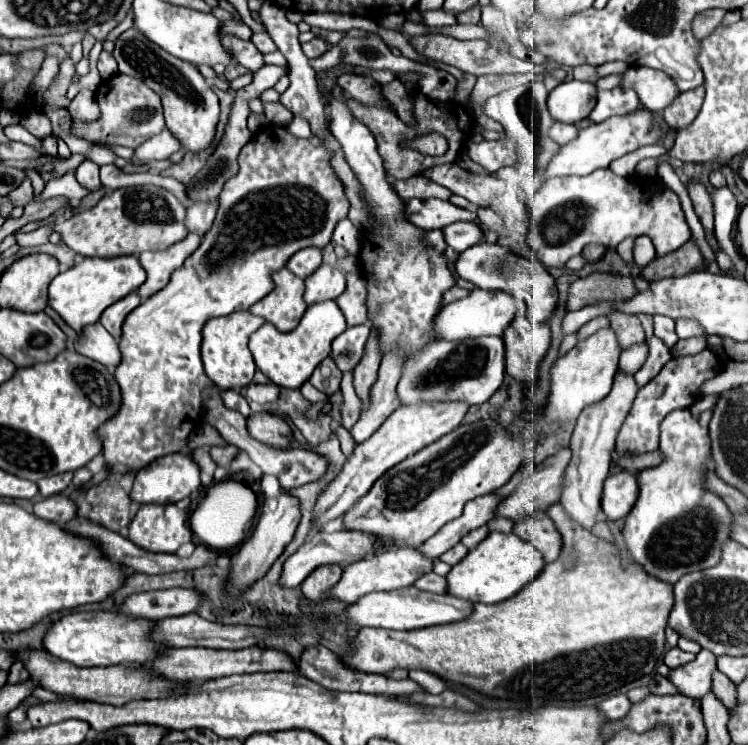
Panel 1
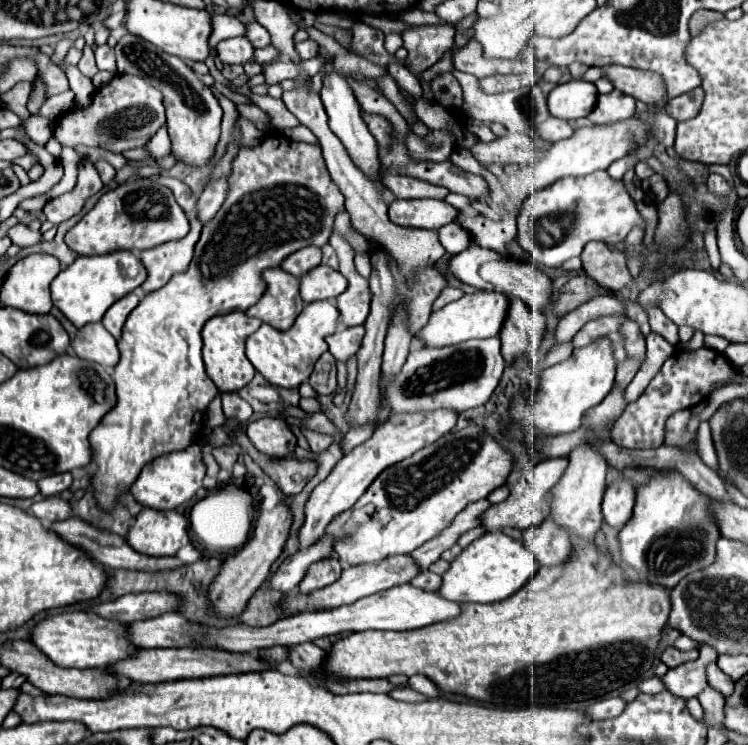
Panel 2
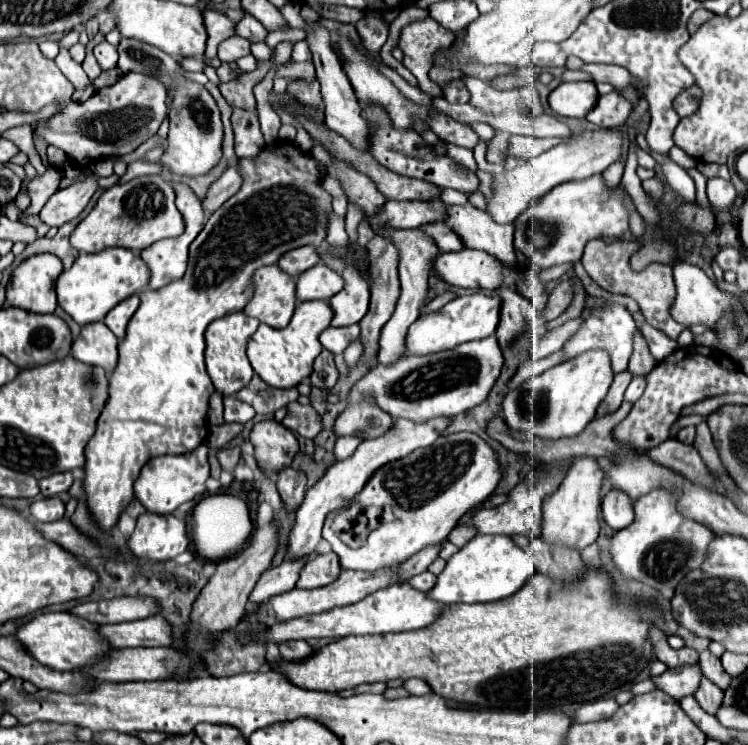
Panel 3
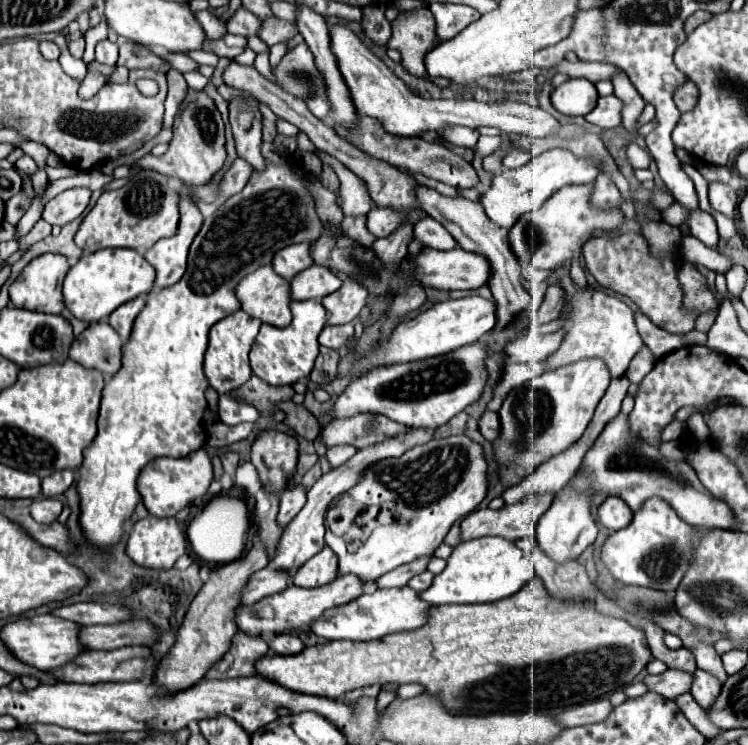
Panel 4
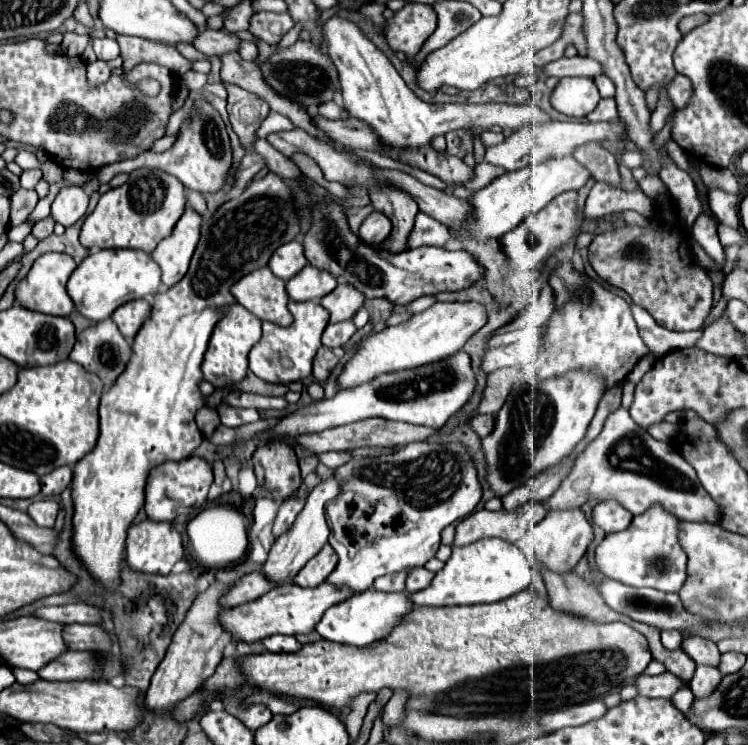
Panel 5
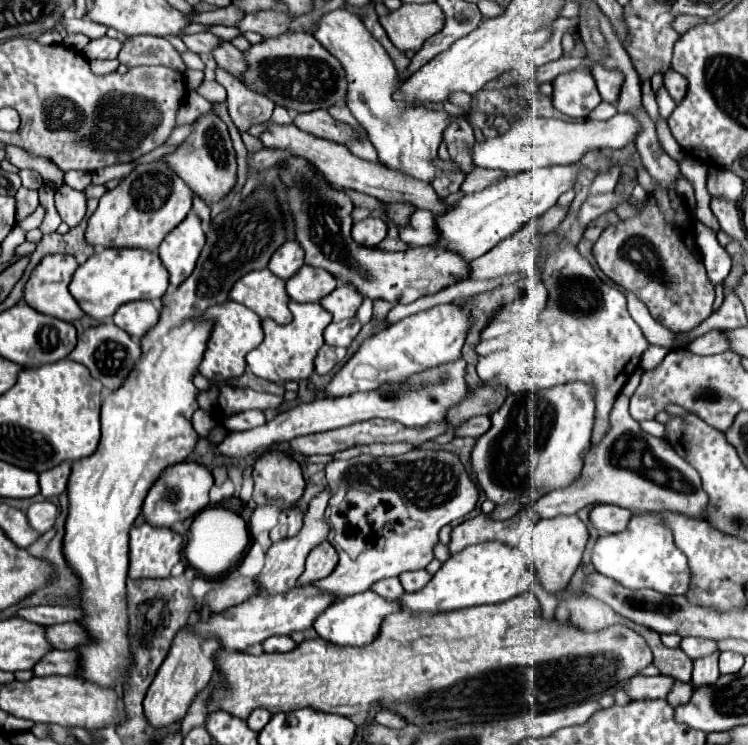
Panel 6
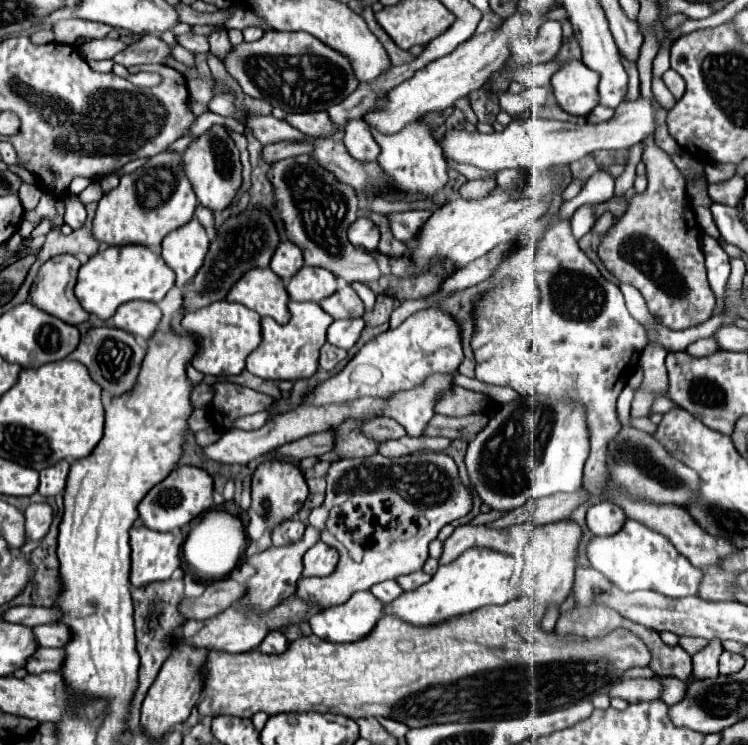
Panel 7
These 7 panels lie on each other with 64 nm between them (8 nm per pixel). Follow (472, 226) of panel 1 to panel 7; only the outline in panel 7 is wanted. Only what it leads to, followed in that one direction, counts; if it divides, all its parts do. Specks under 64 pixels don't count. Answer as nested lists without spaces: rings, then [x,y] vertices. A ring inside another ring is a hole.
[[[410,210],[410,212],[394,212],[388,214],[386,218],[394,238],[402,242],[410,242],[430,214],[432,214],[430,210]]]

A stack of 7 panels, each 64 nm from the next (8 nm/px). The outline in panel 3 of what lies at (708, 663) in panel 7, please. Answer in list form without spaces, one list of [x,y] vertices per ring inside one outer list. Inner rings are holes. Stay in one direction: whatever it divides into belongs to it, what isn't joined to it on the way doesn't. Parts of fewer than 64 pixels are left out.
[[[702,676],[700,688],[694,692],[694,698],[698,700],[698,704],[700,704],[708,714],[714,714],[714,712],[718,710],[720,702],[722,702],[722,694],[724,694],[724,692],[722,692],[716,684],[712,684],[706,676]]]

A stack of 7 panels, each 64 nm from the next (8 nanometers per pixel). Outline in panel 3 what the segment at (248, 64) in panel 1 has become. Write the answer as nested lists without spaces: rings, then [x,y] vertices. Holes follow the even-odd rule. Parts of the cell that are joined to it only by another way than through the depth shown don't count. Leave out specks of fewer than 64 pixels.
[[[230,36],[218,46],[218,58],[222,62],[236,62],[240,56],[250,54],[250,42],[242,36]]]

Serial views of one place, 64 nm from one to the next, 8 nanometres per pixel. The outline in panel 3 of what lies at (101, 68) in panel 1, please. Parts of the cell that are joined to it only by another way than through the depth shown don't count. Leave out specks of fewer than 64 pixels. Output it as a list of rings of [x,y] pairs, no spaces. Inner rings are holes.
[[[106,40],[94,46],[94,56],[96,56],[98,64],[100,64],[104,70],[116,68],[116,62],[118,62],[118,52],[116,52],[116,46],[108,44]]]

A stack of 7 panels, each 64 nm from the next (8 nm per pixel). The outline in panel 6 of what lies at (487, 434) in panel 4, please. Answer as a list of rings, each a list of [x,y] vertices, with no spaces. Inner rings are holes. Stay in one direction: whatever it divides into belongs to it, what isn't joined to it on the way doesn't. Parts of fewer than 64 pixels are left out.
[[[489,415],[474,416],[474,418],[466,420],[464,424],[456,426],[456,428],[454,428],[454,436],[458,436],[458,438],[464,438],[464,436],[478,438],[478,436],[482,436],[488,428],[490,428]]]

